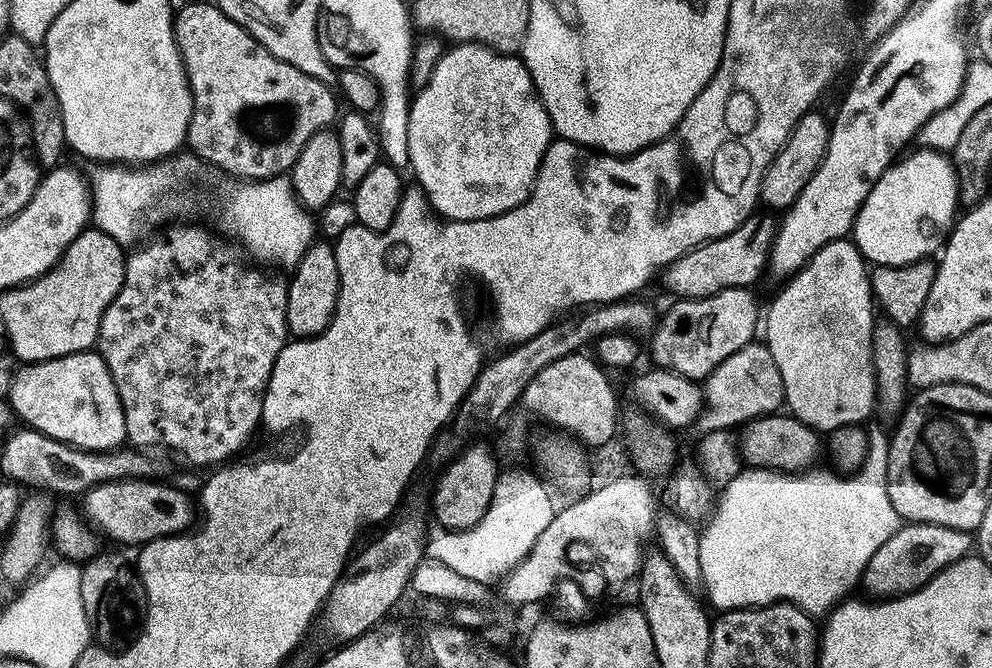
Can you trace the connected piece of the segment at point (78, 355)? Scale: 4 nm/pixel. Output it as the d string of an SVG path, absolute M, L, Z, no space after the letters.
M99 351L75 352L46 362L24 364L12 379L6 400L27 427L75 448L110 452L125 443L122 402Z

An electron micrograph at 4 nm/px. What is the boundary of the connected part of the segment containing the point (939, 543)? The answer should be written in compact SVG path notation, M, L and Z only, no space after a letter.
M901 523L896 533L891 534L886 542L875 551L865 566L862 588L876 598L895 598L916 592L926 582L930 582L942 570L951 564L965 559L968 551L973 551L974 536L972 532L954 530L950 526L933 524Z

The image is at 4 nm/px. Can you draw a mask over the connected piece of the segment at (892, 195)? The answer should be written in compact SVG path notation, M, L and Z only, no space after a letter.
M909 151L881 174L856 215L850 236L869 265L906 266L931 257L945 243L957 219L958 181L953 161L943 151L917 151Z

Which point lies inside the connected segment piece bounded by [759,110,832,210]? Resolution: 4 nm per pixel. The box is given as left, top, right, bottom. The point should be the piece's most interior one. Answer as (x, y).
(797, 161)

